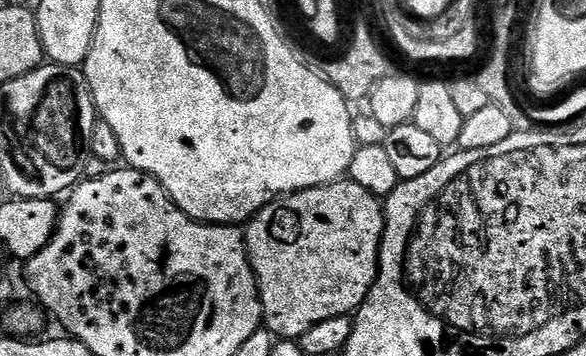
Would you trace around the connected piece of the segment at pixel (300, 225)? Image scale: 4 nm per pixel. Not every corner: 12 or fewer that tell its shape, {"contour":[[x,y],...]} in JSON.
{"contour":[[350,181],[246,224],[266,330],[351,315],[379,272],[385,207]]}

